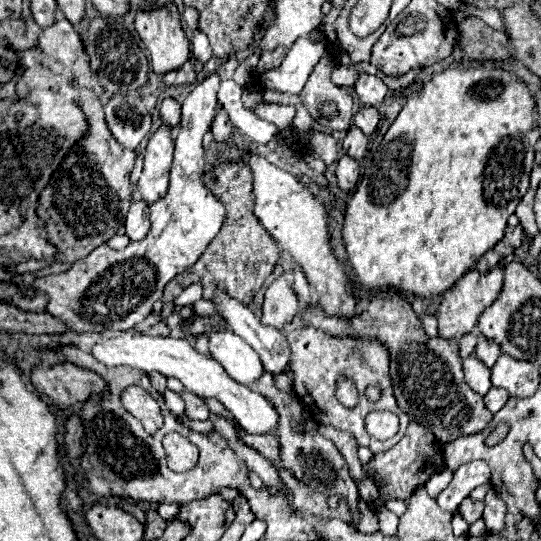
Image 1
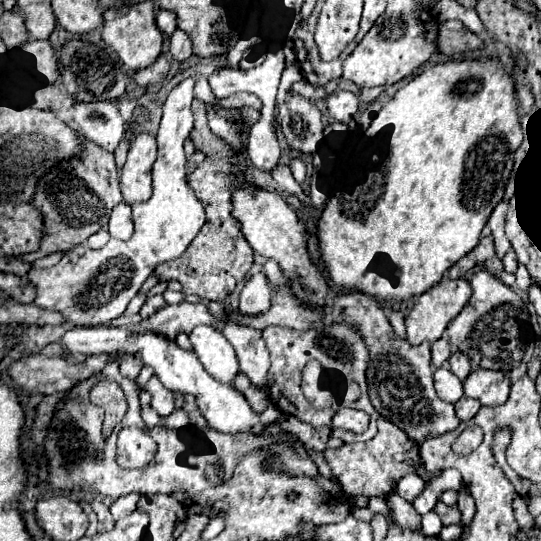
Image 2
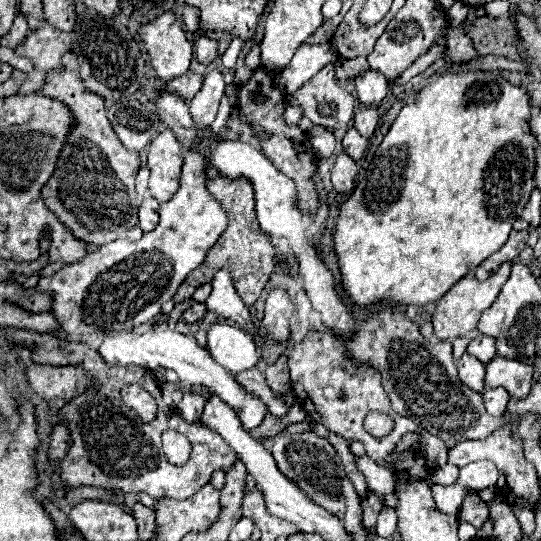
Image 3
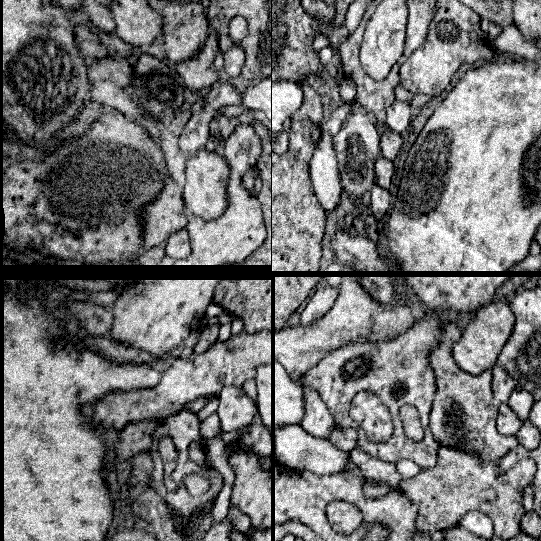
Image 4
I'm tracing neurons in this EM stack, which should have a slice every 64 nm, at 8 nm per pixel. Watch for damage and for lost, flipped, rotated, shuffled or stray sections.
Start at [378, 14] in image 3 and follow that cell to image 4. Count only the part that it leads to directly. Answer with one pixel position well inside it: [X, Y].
[384, 40]

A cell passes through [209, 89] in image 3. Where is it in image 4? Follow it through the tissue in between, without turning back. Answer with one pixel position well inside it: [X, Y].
[159, 316]

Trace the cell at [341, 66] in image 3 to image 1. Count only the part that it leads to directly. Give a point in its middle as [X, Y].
[345, 75]

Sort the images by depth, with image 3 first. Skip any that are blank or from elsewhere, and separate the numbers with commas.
3, 1, 2, 4

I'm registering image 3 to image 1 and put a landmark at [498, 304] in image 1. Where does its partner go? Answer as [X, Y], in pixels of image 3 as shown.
[495, 306]

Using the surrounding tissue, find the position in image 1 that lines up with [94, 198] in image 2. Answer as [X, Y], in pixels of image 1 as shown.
[111, 199]

